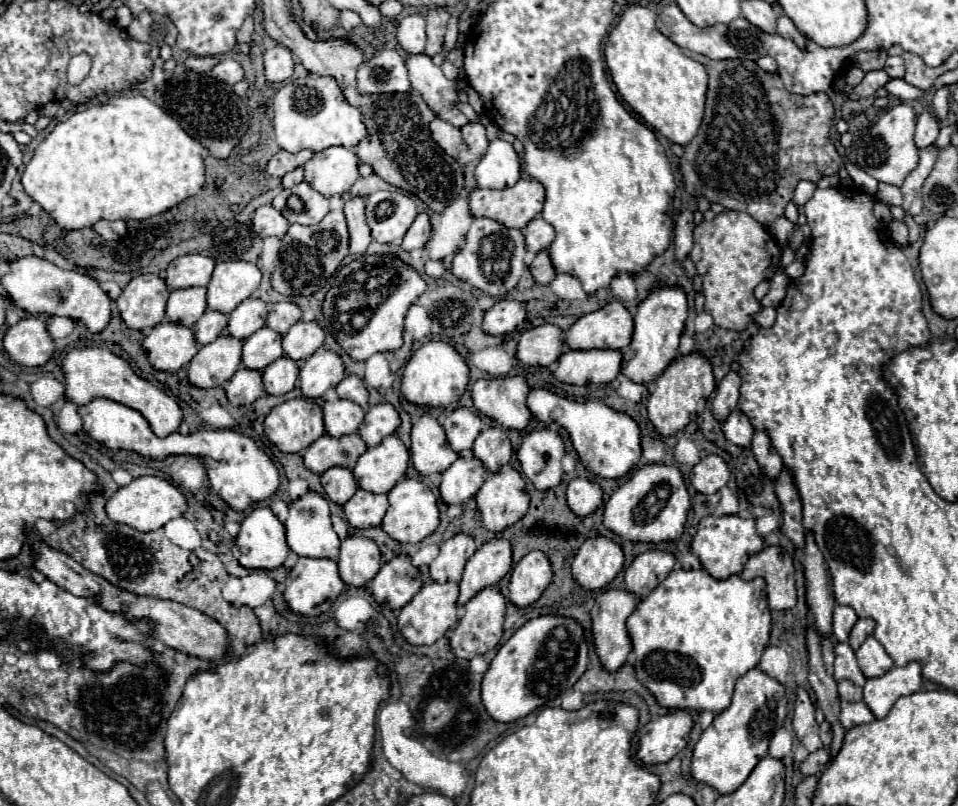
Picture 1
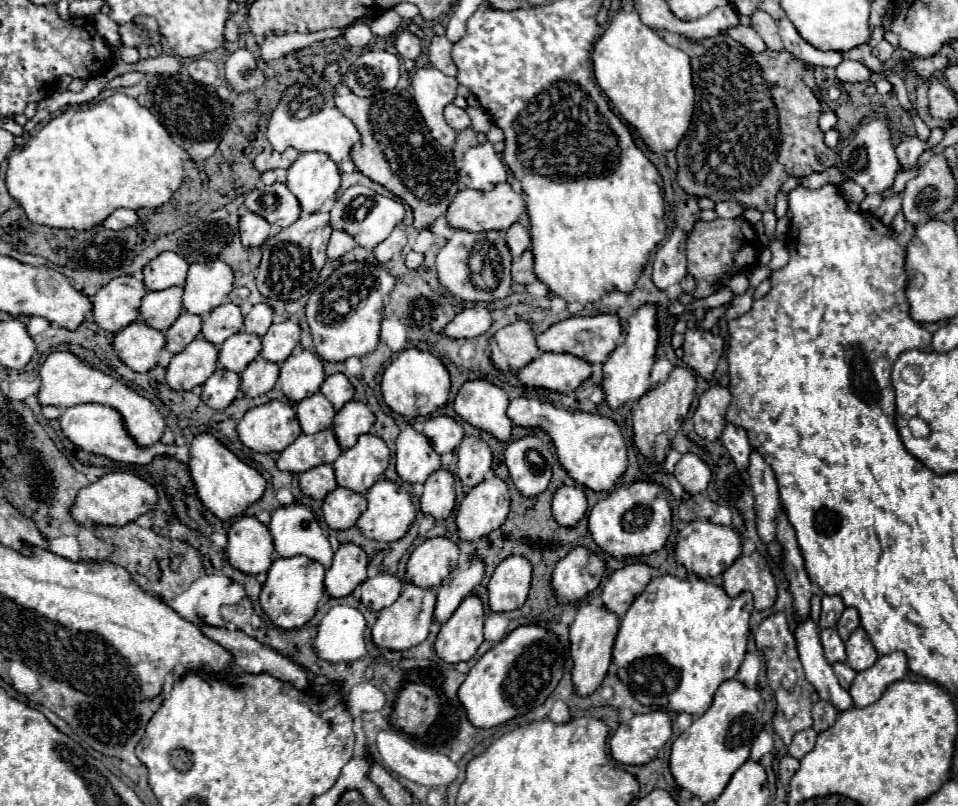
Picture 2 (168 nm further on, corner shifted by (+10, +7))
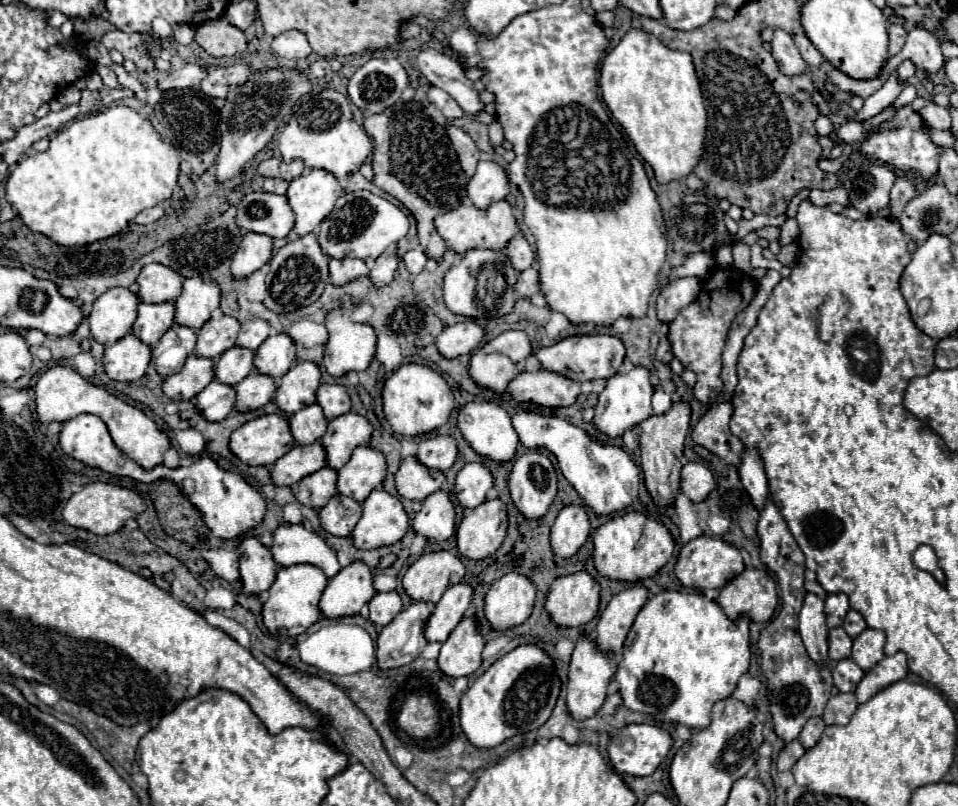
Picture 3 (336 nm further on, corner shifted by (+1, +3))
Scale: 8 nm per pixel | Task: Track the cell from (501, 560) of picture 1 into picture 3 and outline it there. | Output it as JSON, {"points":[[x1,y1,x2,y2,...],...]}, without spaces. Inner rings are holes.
{"points":[[465,582,451,586,443,598,435,604,433,614,425,624,425,638,427,642,445,642,453,628,463,618,465,610,471,606,473,588]]}

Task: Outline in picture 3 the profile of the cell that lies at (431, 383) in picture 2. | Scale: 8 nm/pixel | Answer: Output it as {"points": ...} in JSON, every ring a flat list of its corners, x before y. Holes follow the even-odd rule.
{"points":[[405,364,399,370,395,370,383,386,383,414,395,434,401,436,419,436,433,432,447,424,451,412,453,412,455,400,453,392,443,380,439,372,433,372,427,366,421,364]]}

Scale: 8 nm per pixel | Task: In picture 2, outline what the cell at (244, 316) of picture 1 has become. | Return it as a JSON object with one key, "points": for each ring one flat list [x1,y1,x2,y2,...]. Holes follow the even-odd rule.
{"points":[[226,302,216,310,212,310,208,316,204,316,202,336,220,346,232,334,240,332,242,326,244,326,244,316,240,306,236,306,234,302]]}

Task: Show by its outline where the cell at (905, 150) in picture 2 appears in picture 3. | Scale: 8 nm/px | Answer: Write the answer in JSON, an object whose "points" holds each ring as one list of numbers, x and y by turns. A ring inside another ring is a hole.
{"points":[[901,176,897,178,895,186,891,188,891,200,889,200,889,216,891,220,899,220,905,204,917,194,915,190,915,180,911,176]]}

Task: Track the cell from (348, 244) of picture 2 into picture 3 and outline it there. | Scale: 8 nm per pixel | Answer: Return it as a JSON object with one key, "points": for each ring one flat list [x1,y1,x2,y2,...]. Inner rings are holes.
{"points":[[353,258,329,260,329,282,333,286,345,286,367,274,369,274,369,268,365,266,365,262,357,262]]}

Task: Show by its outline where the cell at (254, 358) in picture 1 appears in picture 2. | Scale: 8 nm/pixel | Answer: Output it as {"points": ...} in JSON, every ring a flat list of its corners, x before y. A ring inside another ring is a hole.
{"points":[[238,332,220,346,218,362,232,372,242,372,252,360,260,356,262,338,258,334]]}

